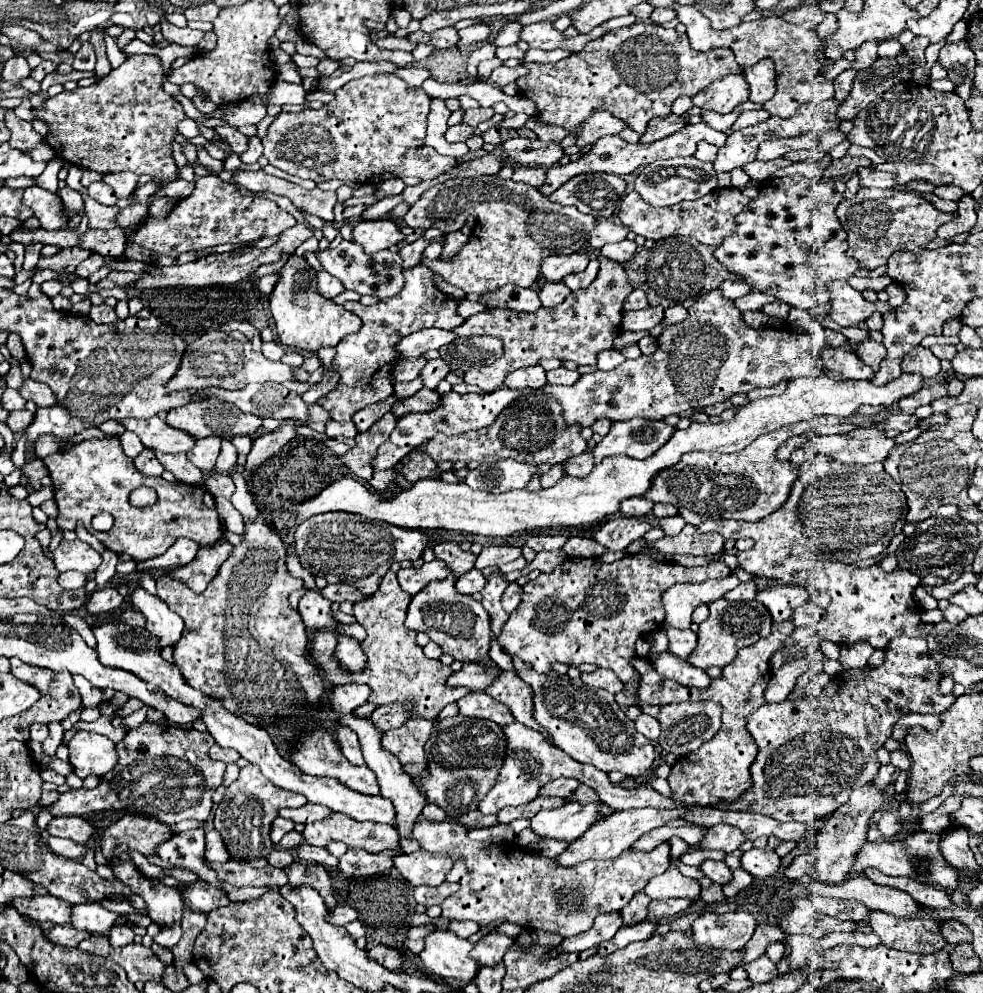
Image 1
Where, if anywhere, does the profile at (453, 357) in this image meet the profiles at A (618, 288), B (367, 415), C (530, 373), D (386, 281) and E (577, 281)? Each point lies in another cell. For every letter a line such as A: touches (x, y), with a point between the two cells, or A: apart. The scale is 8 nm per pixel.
A: touches (489, 335)
B: apart
C: apart
D: apart
E: apart

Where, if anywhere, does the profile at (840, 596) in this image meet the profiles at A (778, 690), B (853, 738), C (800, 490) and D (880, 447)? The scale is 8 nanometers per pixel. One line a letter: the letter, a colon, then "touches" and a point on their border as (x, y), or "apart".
A: apart
B: touches (903, 635)
C: touches (829, 560)
D: apart

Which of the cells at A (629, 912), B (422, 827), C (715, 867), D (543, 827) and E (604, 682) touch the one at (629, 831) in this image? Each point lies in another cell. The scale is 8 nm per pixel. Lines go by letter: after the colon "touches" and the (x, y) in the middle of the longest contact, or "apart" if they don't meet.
A: apart
B: touches (591, 859)
C: apart
D: touches (592, 825)
E: apart

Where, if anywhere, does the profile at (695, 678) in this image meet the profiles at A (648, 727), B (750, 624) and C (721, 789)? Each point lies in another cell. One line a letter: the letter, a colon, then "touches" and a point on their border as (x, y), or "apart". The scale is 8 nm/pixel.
A: apart
B: touches (694, 665)
C: touches (679, 682)

